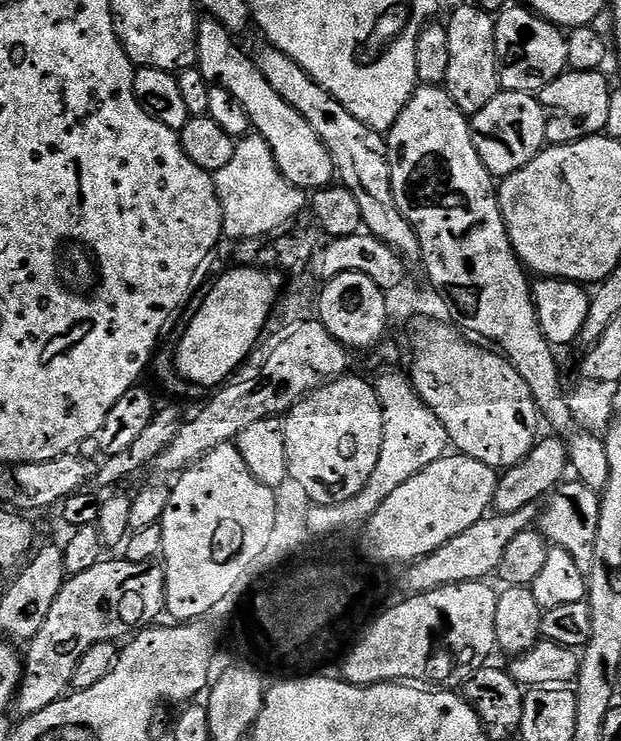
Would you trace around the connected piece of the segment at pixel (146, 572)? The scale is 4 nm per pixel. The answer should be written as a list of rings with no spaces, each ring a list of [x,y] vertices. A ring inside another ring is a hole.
[[[105,558],[100,563],[90,566],[86,574],[68,576],[58,598],[54,598],[54,606],[50,606],[46,622],[42,622],[42,630],[38,630],[36,637],[27,645],[24,674],[20,681],[20,691],[16,693],[14,701],[15,711],[20,711],[19,715],[26,717],[38,714],[38,710],[46,710],[46,706],[50,706],[69,691],[75,667],[91,647],[98,643],[119,641],[120,632],[126,631],[127,628],[136,630],[141,626],[151,625],[155,621],[152,619],[164,611],[165,569],[159,563],[139,564],[125,558]]]

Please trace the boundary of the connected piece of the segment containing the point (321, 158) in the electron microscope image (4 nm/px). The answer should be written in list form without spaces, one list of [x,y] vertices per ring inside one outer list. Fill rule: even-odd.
[[[205,15],[196,25],[196,67],[200,69],[202,78],[210,86],[230,90],[238,102],[242,102],[242,110],[246,110],[248,123],[255,135],[268,143],[274,154],[274,162],[278,170],[296,188],[319,190],[329,187],[334,180],[332,159],[322,146],[322,138],[314,134],[310,122],[298,114],[270,87],[270,82],[258,74],[258,66],[252,61],[251,55],[236,45],[237,37],[222,26],[213,16]]]

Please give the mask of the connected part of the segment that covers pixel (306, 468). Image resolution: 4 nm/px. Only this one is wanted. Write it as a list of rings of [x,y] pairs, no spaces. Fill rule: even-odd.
[[[352,375],[315,388],[283,417],[288,475],[306,490],[313,505],[353,500],[374,474],[382,450],[384,419],[378,394],[369,381]]]

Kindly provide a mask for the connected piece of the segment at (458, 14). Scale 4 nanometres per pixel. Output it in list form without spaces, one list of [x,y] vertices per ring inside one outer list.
[[[465,2],[460,8],[451,9],[449,16],[452,17],[446,20],[446,27],[450,42],[450,67],[446,69],[442,87],[450,94],[450,98],[454,98],[454,106],[458,106],[458,110],[471,118],[489,104],[490,98],[502,91],[494,46],[496,21],[493,13],[483,12],[472,2]]]

